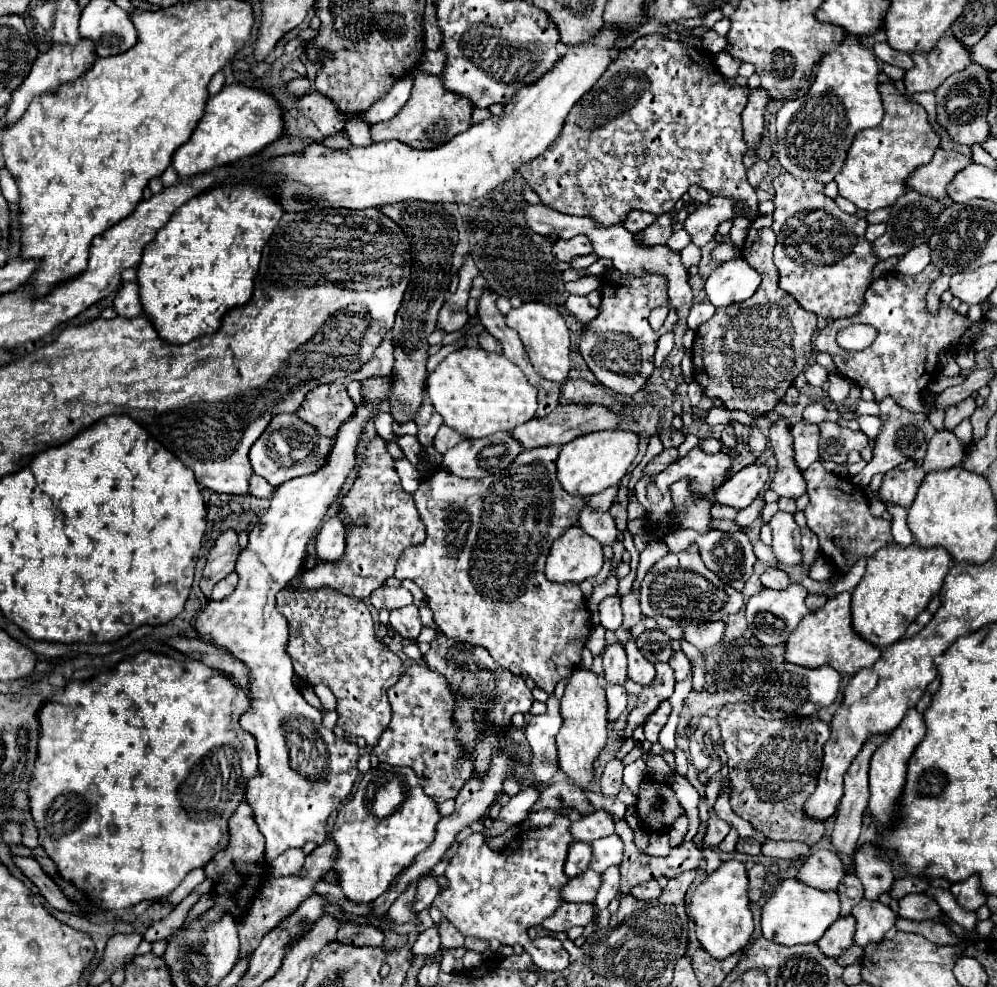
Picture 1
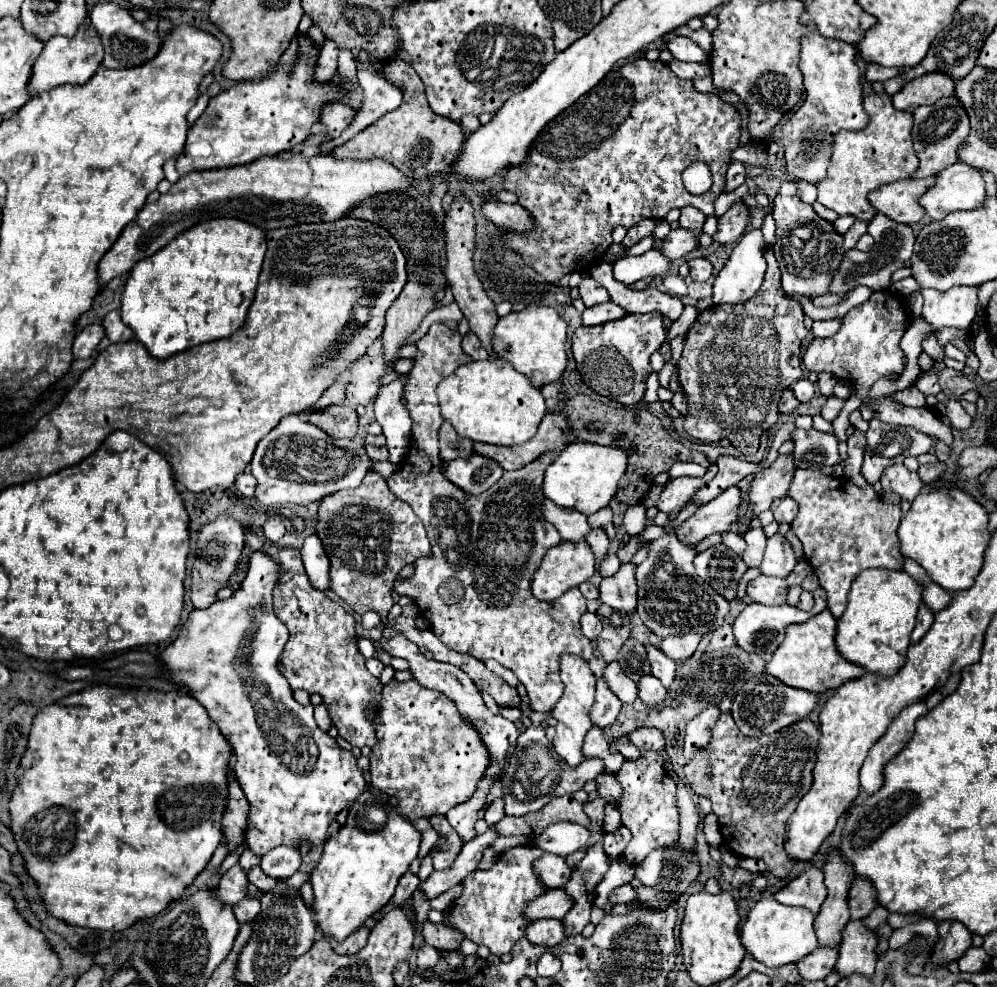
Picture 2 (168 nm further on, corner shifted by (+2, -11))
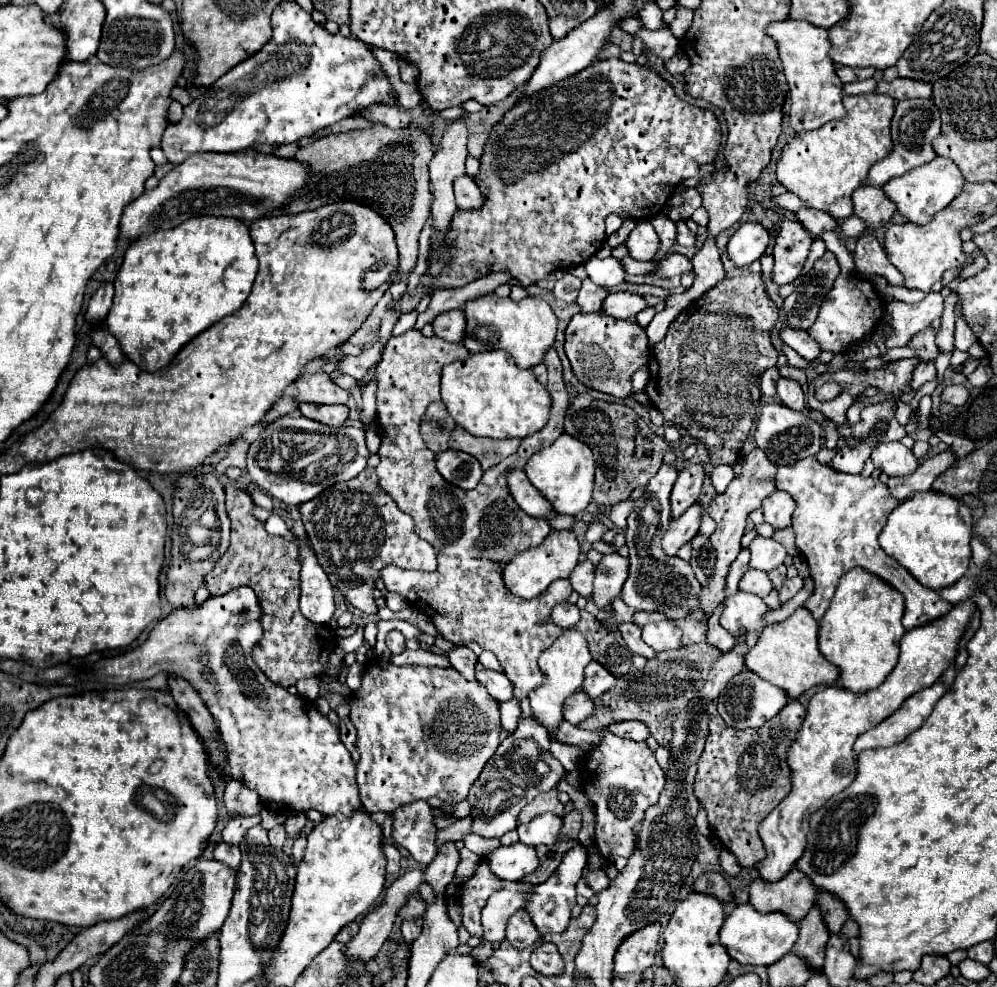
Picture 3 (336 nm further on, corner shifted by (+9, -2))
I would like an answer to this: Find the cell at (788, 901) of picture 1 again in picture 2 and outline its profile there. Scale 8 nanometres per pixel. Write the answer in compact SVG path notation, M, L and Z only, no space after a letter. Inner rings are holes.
M769 896L769 898L759 900L751 908L751 912L741 928L741 942L747 948L747 952L755 956L755 960L763 962L769 968L797 962L819 946L815 928L813 928L813 920L815 920L815 914L807 912L807 908L777 904L777 900L773 896Z

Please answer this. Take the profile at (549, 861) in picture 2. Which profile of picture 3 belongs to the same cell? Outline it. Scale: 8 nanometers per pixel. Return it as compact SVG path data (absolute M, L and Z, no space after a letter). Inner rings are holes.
M516 843L510 847L498 847L486 855L482 855L484 863L490 863L492 873L504 881L516 881L538 867L536 851L524 843Z

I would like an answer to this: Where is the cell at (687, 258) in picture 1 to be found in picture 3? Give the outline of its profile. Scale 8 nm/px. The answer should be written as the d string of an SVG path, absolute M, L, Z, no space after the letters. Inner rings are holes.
M668 253L662 261L658 261L658 267L652 273L658 275L660 279L670 279L670 277L682 275L690 269L692 269L692 261L688 257L678 255L678 253Z

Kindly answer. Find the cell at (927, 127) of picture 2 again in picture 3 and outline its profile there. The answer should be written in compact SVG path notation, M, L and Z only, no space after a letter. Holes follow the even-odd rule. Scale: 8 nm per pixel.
M932 99L898 101L892 123L890 123L890 133L892 133L892 143L894 143L892 155L888 155L886 159L880 159L880 161L876 161L876 165L872 165L864 185L882 187L888 179L900 177L906 171L910 171L912 167L932 161L936 157L936 153L932 149L932 141L934 141L934 137L940 135L940 111Z

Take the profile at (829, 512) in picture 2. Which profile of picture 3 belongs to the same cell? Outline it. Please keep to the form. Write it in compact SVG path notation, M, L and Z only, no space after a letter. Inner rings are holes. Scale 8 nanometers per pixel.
M808 457L796 461L794 465L778 467L774 483L776 489L790 493L792 499L798 503L792 517L792 529L796 535L796 547L806 559L814 581L814 593L808 597L804 607L812 613L816 621L820 621L826 613L840 577L854 567L862 567L878 575L904 597L906 609L902 625L906 631L918 625L928 625L954 607L952 603L944 601L936 591L922 587L904 567L896 565L896 561L884 555L884 551L880 549L878 535L884 529L888 515L898 505L898 501L890 495L888 487L880 479L864 479L862 475L840 473L830 465L820 463L816 457Z

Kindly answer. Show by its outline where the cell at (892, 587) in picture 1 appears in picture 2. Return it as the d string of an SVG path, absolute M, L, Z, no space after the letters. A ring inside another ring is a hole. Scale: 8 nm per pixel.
M871 568L861 572L849 592L849 604L837 622L835 644L839 652L863 666L867 672L889 676L897 672L905 660L909 636L915 628L917 610L923 604L923 584L903 570Z

